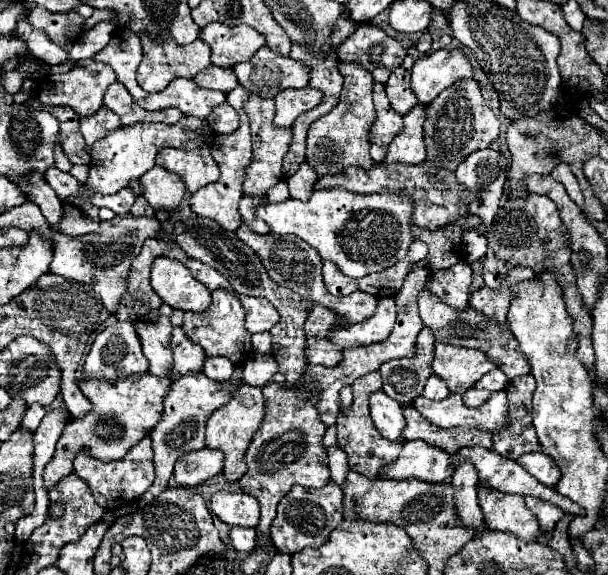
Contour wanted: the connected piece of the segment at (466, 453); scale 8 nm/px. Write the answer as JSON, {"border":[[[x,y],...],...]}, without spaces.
{"border":[[[484,447],[460,449],[458,453],[452,453],[450,457],[452,457],[452,465],[454,465],[454,467],[462,465],[464,461],[472,461],[474,467],[476,467],[476,471],[478,471],[478,481],[480,481],[480,483],[486,483],[486,485],[488,485],[490,489],[494,489],[494,491],[500,491],[500,493],[504,493],[504,495],[522,495],[522,497],[524,497],[524,495],[532,495],[532,497],[540,497],[540,499],[544,499],[544,501],[550,501],[550,503],[558,505],[558,507],[564,509],[566,513],[578,513],[578,515],[584,513],[584,509],[580,509],[574,501],[568,501],[568,497],[556,493],[552,487],[542,485],[542,483],[536,481],[532,475],[528,475],[526,469],[522,469],[516,461],[512,461],[512,459],[508,459],[508,457],[502,457],[502,455],[498,455],[496,451],[492,451],[492,449],[484,449]]]}

